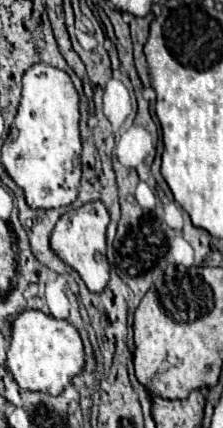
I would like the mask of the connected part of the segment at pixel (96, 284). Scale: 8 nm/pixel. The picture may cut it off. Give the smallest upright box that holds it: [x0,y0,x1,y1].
[49,200,109,292]

